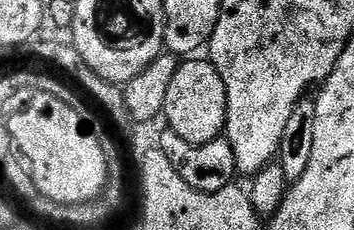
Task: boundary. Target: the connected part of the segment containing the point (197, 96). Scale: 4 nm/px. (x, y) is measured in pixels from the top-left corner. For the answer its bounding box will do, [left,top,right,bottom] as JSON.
[164,60,228,144]

